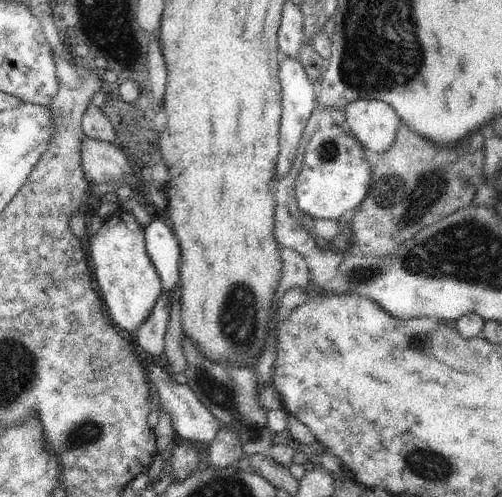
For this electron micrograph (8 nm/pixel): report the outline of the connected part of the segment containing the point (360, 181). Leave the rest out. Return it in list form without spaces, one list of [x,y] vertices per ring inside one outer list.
[[[336,126],[319,127],[304,151],[303,164],[295,182],[298,208],[306,220],[327,218],[340,220],[353,214],[369,191],[373,171],[366,157],[365,149],[349,129]]]

